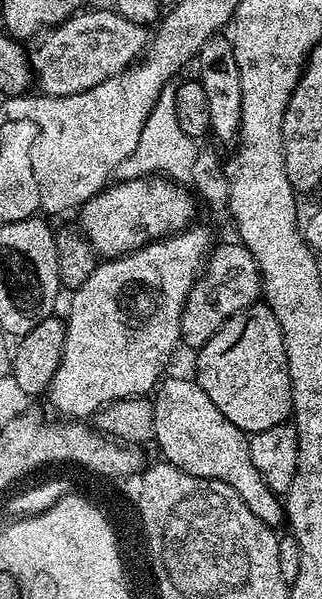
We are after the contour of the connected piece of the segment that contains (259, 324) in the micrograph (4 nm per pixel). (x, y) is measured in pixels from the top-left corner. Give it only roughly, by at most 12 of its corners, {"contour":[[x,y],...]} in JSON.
{"contour":[[256,302],[198,349],[195,380],[245,434],[288,423],[281,326]]}

